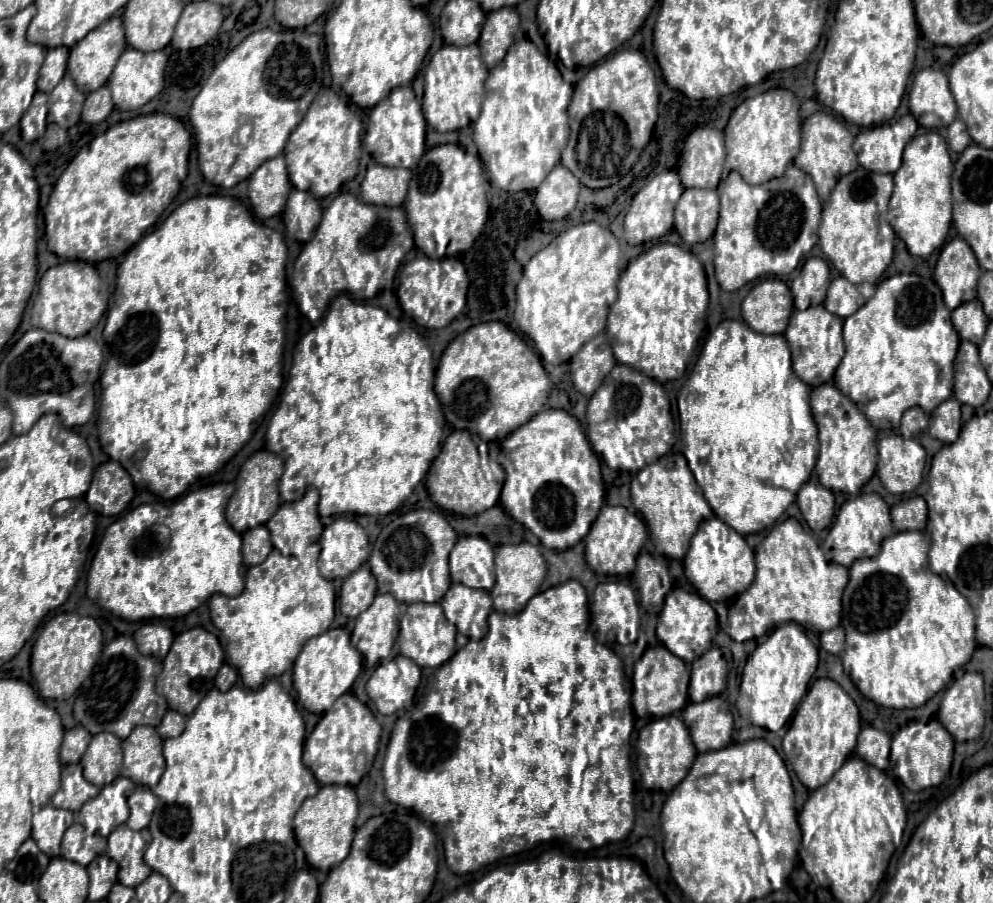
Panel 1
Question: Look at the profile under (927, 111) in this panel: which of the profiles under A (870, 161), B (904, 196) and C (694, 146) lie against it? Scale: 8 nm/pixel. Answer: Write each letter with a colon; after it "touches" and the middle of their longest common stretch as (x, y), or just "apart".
A: touches (914, 118)
B: touches (932, 129)
C: apart

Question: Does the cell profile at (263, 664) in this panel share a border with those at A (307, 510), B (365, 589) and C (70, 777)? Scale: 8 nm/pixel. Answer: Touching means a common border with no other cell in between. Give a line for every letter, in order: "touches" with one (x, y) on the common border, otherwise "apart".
A: touches (303, 552)
B: touches (336, 603)
C: apart

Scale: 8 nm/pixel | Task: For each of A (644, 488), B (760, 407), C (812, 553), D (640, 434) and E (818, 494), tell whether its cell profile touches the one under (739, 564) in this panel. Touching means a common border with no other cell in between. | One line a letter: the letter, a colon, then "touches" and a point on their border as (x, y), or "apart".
A: touches (693, 534)
B: touches (729, 525)
C: touches (754, 576)
D: apart
E: apart

